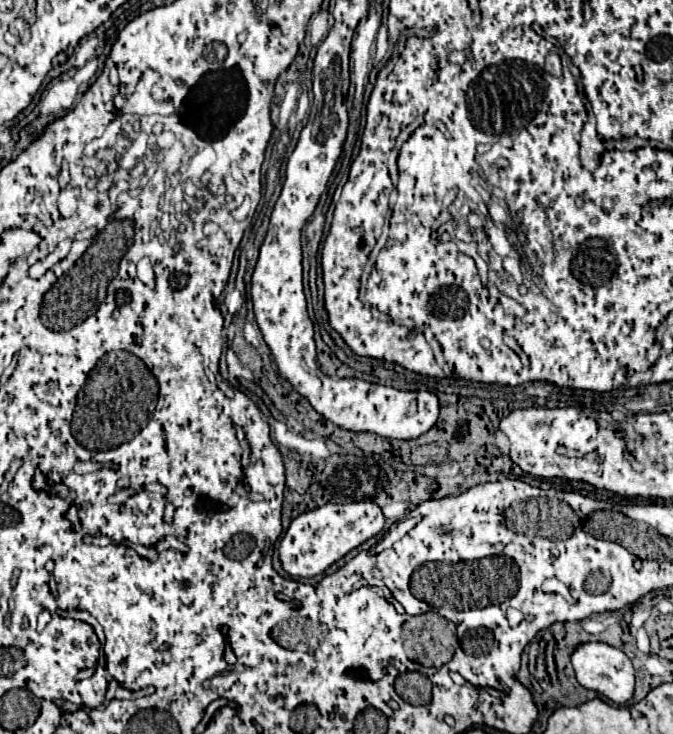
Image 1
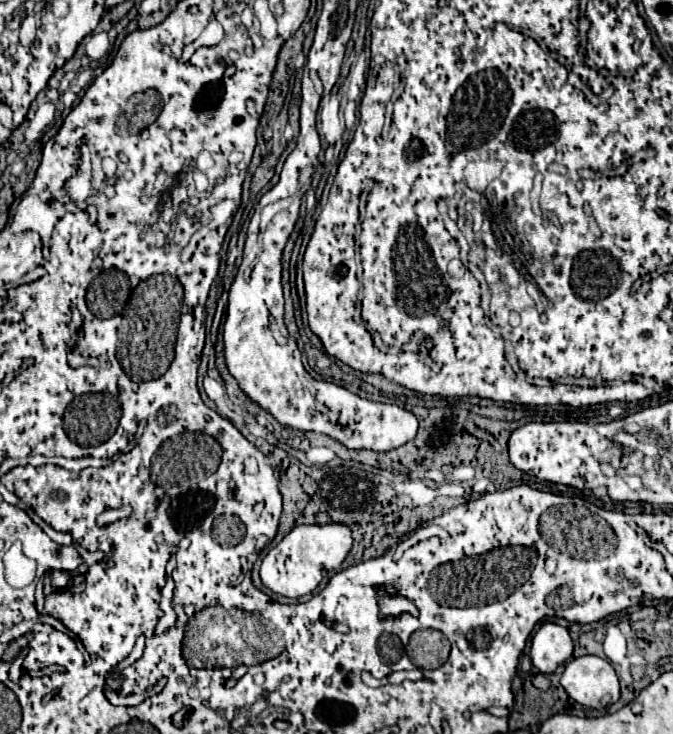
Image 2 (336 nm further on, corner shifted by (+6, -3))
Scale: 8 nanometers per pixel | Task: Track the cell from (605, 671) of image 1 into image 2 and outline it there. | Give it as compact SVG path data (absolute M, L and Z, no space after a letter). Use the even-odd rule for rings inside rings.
M579 656L565 664L561 686L575 702L589 708L607 708L619 700L619 678L609 660Z

